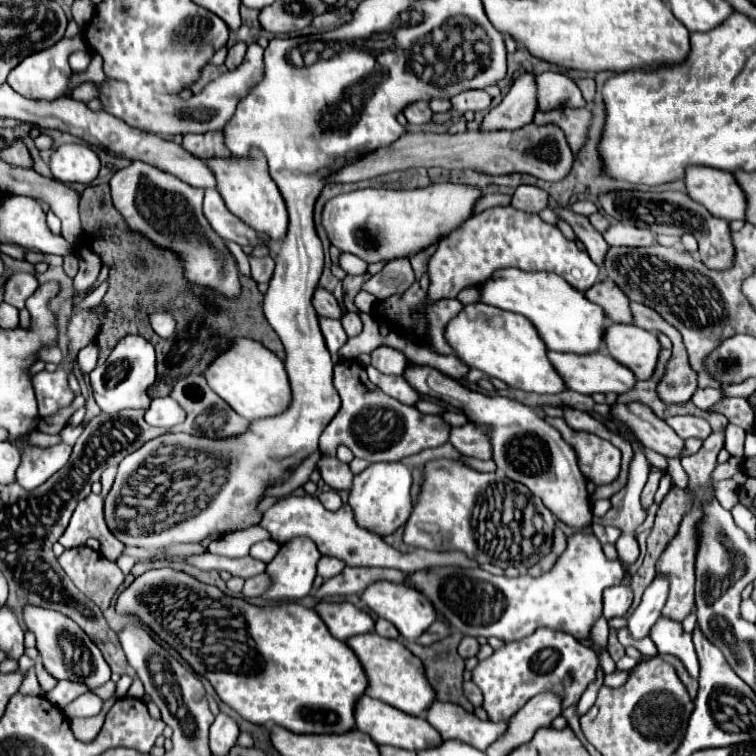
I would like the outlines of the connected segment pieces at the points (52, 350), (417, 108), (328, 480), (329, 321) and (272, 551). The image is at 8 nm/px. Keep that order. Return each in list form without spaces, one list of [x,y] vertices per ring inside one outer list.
[[[58,345],[45,346],[39,351],[38,359],[43,360],[46,363],[54,363],[59,365],[62,362],[63,354]]]
[[[415,102],[415,104],[409,104],[405,110],[403,110],[405,118],[409,124],[429,124],[431,118],[433,118],[433,110],[429,108],[427,102]]]
[[[319,458],[315,464],[315,470],[321,474],[325,484],[329,484],[333,490],[349,490],[353,482],[353,474],[349,470],[349,464],[343,464],[337,458]]]
[[[319,316],[319,326],[321,326],[323,338],[325,338],[325,344],[327,344],[329,352],[331,352],[331,356],[337,358],[339,348],[347,342],[347,334],[345,334],[341,322],[339,320],[333,320],[333,318]]]
[[[257,542],[251,546],[251,556],[263,562],[271,562],[271,558],[277,554],[277,544],[273,542]]]

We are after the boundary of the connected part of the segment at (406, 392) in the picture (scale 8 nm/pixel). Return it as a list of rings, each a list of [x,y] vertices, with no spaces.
[[[367,366],[367,374],[369,380],[373,384],[377,384],[379,388],[383,388],[387,394],[391,394],[395,400],[403,402],[403,404],[411,404],[415,406],[415,402],[421,398],[421,394],[417,394],[403,376],[387,376],[387,374],[379,374],[379,370],[375,370],[373,366]]]

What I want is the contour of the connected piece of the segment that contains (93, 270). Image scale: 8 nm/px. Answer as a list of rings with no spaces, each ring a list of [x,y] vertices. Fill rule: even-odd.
[[[81,248],[79,256],[81,256],[79,272],[73,280],[75,280],[75,290],[85,290],[97,280],[97,274],[101,270],[101,262],[89,248]]]

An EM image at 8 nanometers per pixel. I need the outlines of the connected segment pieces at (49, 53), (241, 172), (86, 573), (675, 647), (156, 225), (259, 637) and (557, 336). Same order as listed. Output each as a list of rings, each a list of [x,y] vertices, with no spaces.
[[[79,36],[75,38],[63,38],[61,42],[57,42],[55,46],[43,50],[43,52],[35,52],[31,56],[27,56],[19,66],[15,66],[15,70],[9,74],[7,84],[19,92],[25,98],[31,100],[57,100],[61,96],[65,96],[65,88],[71,76],[71,68],[69,68],[69,54],[75,50],[85,50],[85,44]]]
[[[251,150],[247,158],[239,158],[233,154],[227,158],[207,158],[207,166],[215,170],[217,192],[225,200],[227,208],[257,232],[267,232],[273,240],[281,242],[287,232],[289,218],[285,210],[285,200],[277,184],[267,174],[267,162],[263,162],[263,154],[255,154],[255,150]]]
[[[89,546],[69,548],[57,560],[73,584],[101,610],[107,610],[111,598],[125,578],[119,566]]]
[[[659,618],[657,624],[651,628],[649,638],[657,646],[659,654],[673,654],[681,658],[685,668],[693,678],[699,674],[699,662],[695,654],[695,646],[691,634],[687,634],[681,622],[671,622],[671,618]]]
[[[139,160],[117,170],[109,186],[113,204],[119,214],[123,214],[127,228],[139,232],[139,236],[147,238],[153,246],[171,250],[179,258],[183,276],[189,284],[211,286],[219,290],[223,298],[239,298],[239,268],[223,238],[211,230],[203,214],[203,188],[187,186],[173,174]]]
[[[157,568],[137,576],[117,596],[115,610],[117,614],[137,618],[151,628],[163,642],[177,650],[197,674],[211,682],[221,702],[253,724],[273,722],[297,734],[343,734],[355,728],[353,710],[357,696],[365,694],[367,676],[353,650],[345,642],[333,638],[325,622],[311,608],[297,602],[255,606],[243,598],[231,598],[217,586],[203,584],[181,570]]]
[[[517,268],[495,270],[489,282],[475,286],[479,292],[481,304],[489,304],[501,310],[519,312],[525,316],[533,326],[537,326],[543,344],[555,352],[575,352],[575,354],[589,354],[597,352],[603,344],[603,320],[605,312],[591,304],[583,292],[569,286],[563,278],[551,272],[525,272]]]

